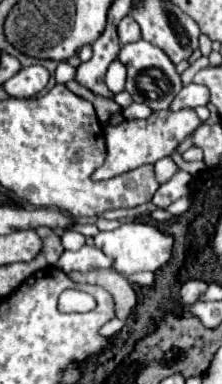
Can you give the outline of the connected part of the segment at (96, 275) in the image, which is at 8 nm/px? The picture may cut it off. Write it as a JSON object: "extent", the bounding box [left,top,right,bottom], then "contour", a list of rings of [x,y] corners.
{"extent":[67,270,137,320],"contour":[[[91,270],[87,274],[83,272],[69,272],[67,274],[73,282],[87,282],[87,284],[97,284],[105,288],[115,302],[115,316],[119,320],[127,320],[127,316],[133,312],[137,296],[131,288],[131,284],[115,270]]]}

